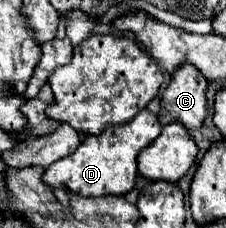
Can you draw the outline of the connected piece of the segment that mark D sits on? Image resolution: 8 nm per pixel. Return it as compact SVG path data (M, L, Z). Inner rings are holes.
M140 110L130 122L126 122L126 126L120 128L106 128L102 130L102 134L94 136L86 136L80 146L66 158L56 160L54 164L50 164L44 172L44 180L48 186L52 186L56 190L56 198L66 206L68 202L68 190L80 196L106 196L106 194L126 194L128 190L132 190L134 180L138 176L138 168L136 168L136 156L138 152L148 146L152 140L158 138L162 126L156 118L156 114L152 114L150 110ZM118 130L126 130L124 136L118 136Z

